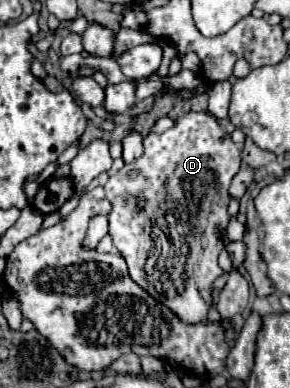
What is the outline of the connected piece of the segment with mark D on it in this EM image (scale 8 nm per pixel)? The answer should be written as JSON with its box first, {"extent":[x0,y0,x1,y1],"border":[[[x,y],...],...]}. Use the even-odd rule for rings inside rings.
{"extent":[104,112,240,324],"border":[[[190,112],[176,120],[176,126],[162,132],[162,134],[148,134],[144,138],[144,154],[140,160],[132,164],[124,164],[122,170],[112,174],[108,182],[104,184],[106,198],[112,202],[112,212],[108,214],[110,220],[110,236],[112,244],[118,248],[122,258],[128,264],[130,278],[146,290],[152,298],[156,298],[160,304],[166,304],[184,324],[198,324],[206,320],[206,314],[210,310],[210,280],[216,278],[210,276],[210,252],[222,250],[222,240],[214,236],[214,226],[222,226],[226,230],[228,224],[228,186],[232,176],[240,168],[240,148],[232,142],[230,134],[224,132],[218,124],[218,120],[212,114],[204,112]],[[130,170],[136,170],[136,176],[128,176]],[[138,190],[154,190],[154,198],[150,196],[146,208],[136,216],[130,206],[120,206],[120,196],[134,196]],[[198,256],[200,268],[198,268],[198,288],[194,280]]]}

